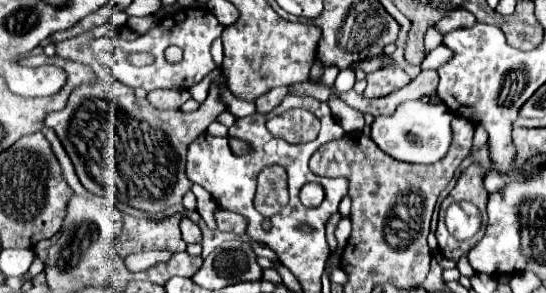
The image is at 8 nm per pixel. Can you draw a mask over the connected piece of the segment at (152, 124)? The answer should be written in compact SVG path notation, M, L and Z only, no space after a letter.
M107 22L55 44L57 56L77 60L79 64L93 68L93 72L97 72L97 80L77 86L71 92L67 106L59 112L51 112L45 118L45 126L57 132L81 184L89 192L111 196L113 190L115 198L123 204L149 214L167 212L171 206L181 206L181 198L191 190L191 182L185 178L185 150L225 110L217 96L217 86L225 82L225 76L219 74L213 80L209 96L197 112L185 114L181 110L157 110L147 100L133 98L131 88L109 76L109 72L105 74L105 70L101 70L97 64L89 42L99 36L109 36L111 32L113 26Z

